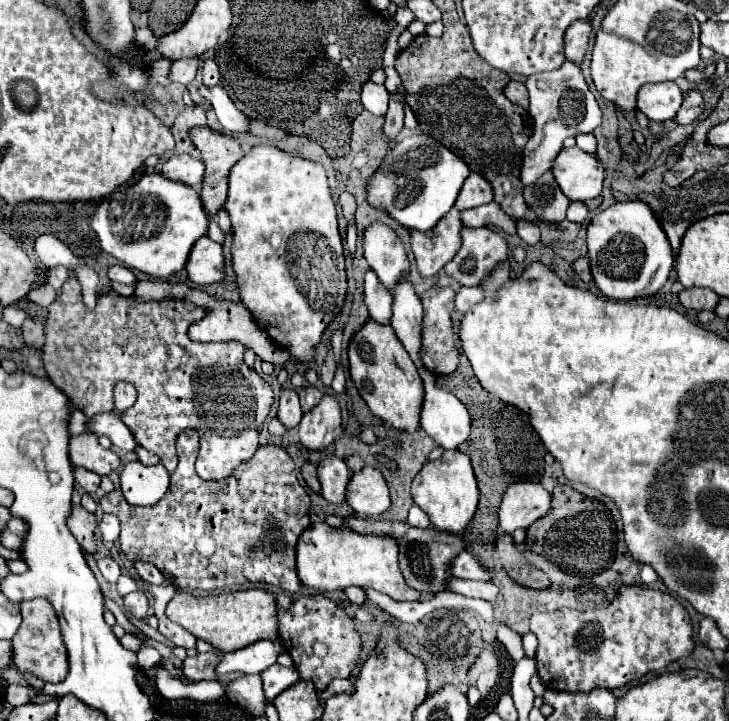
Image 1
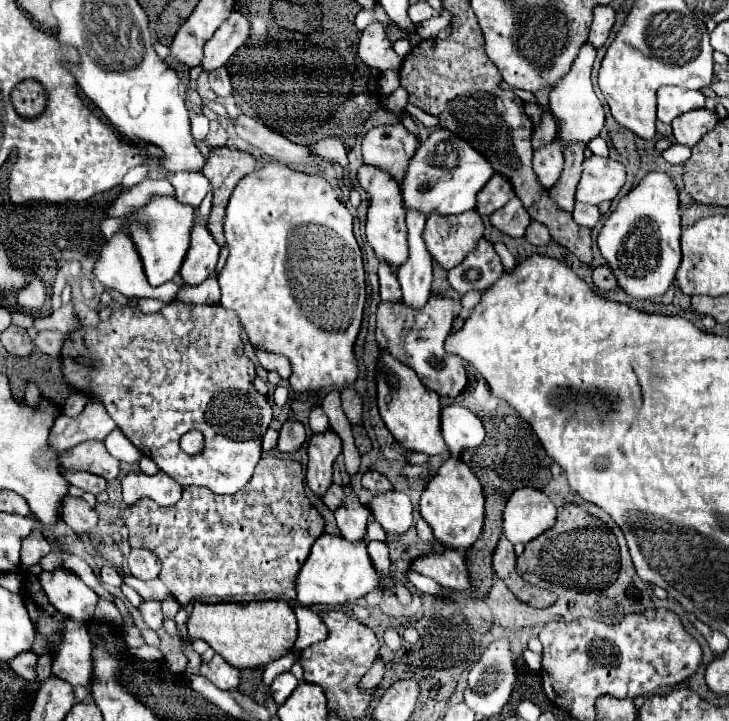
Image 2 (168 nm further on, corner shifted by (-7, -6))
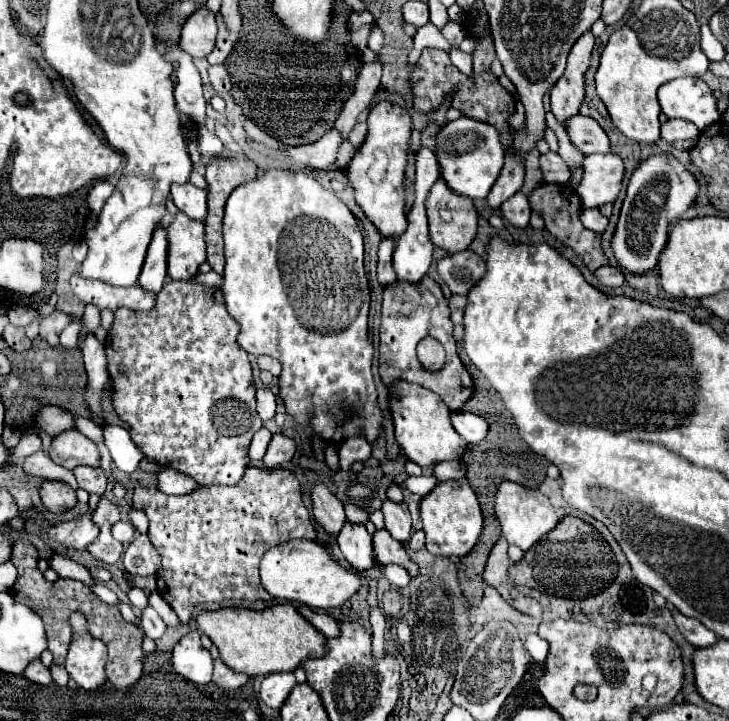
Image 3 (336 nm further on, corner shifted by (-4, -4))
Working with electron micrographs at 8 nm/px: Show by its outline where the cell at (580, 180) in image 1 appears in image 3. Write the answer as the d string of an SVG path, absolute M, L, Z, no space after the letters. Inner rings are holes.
M588 155L582 161L584 175L576 193L580 195L582 207L600 207L614 203L624 179L624 163L618 155Z

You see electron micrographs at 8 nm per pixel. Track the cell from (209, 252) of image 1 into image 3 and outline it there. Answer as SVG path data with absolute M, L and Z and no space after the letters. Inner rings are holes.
M176 213L174 221L166 227L168 233L168 275L172 279L192 279L198 265L206 261L204 223Z

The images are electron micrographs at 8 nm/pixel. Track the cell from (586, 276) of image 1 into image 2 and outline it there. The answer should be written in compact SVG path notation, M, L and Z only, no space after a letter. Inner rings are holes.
M607 265L595 267L595 269L593 269L591 279L593 279L593 285L595 285L597 289L601 289L601 291L611 291L611 289L615 289L615 287L617 287L615 275L609 271L609 267L607 267Z

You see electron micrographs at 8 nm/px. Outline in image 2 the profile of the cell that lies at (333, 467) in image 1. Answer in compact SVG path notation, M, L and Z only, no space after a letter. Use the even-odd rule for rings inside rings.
M343 485L343 493L345 493L345 501L335 511L337 527L339 527L339 531L341 531L341 535L345 539L351 539L351 541L363 539L367 519L369 519L369 511L359 501L359 497L357 497L357 493L355 493L355 489L351 485Z

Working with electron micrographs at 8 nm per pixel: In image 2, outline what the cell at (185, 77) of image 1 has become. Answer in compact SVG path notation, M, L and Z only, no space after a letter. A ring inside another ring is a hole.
M233 11L229 19L215 31L213 39L205 43L205 57L201 61L201 69L209 73L225 65L227 59L245 43L247 37L249 21L239 11Z

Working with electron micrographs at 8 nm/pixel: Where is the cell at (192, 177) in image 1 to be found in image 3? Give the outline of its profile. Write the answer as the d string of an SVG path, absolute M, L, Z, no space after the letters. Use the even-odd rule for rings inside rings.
M192 183L172 185L172 201L190 219L198 219L198 221L206 219L206 213L208 213L206 189L198 189Z

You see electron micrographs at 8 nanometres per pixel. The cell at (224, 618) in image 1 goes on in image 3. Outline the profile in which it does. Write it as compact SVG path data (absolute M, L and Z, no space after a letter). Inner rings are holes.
M280 603L264 611L252 609L218 609L202 611L196 617L196 625L206 633L220 651L220 659L238 673L246 675L270 675L282 671L294 671L306 659L322 657L326 651L326 637L316 633L314 625L304 621L292 603Z

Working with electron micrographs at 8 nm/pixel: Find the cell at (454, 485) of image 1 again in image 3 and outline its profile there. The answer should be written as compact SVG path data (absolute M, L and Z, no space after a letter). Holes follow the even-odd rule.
M466 479L438 483L420 503L422 529L426 533L426 549L440 557L464 557L476 545L482 533L482 511L478 497Z

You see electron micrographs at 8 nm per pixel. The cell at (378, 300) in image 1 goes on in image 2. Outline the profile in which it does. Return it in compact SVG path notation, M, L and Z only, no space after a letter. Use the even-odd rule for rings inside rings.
M381 263L379 265L379 295L381 295L381 301L387 301L387 303L399 303L401 301L401 289L399 289L399 281L397 277L393 275L391 267L387 263Z

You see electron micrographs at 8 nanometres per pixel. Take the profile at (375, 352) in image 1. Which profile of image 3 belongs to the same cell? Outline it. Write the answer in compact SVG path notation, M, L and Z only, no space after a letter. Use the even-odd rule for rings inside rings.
M396 381L390 387L390 409L396 427L396 441L404 449L410 461L418 463L424 469L432 469L436 463L460 459L468 447L464 439L452 429L450 409L440 401L440 397L420 385L406 381Z

